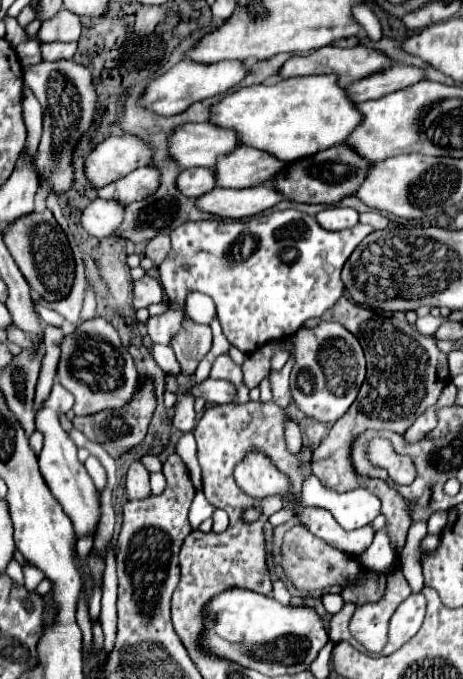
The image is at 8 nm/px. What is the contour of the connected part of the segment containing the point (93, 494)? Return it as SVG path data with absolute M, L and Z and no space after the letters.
M55 382L51 388L51 394L45 398L45 402L41 404L41 408L35 414L37 430L45 438L45 446L39 454L39 468L41 468L41 474L49 486L51 494L61 504L65 514L71 518L77 538L83 538L83 536L95 536L99 520L101 520L101 504L99 504L99 490L95 490L91 476L87 474L85 466L77 460L75 442L69 438L69 434L65 434L65 430L61 428L61 422L59 422L59 416L69 412L71 406L73 406L73 396L67 390L63 390L63 386L59 386L59 382Z

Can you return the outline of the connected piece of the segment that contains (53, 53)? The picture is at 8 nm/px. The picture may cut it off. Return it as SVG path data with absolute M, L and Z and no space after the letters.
M53 42L53 44L43 44L43 46L41 46L43 60L61 60L61 58L71 58L75 52L77 52L77 44L73 44L73 42L69 42L69 44Z

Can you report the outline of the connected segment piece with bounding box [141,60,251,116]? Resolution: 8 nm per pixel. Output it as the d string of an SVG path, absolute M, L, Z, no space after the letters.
M183 60L177 66L173 66L169 72L165 72L163 76L155 78L145 94L141 96L141 104L149 110L155 110L157 114L163 116L171 116L171 114L179 114L185 112L191 104L201 102L205 98L217 96L217 94L225 94L229 92L233 86L237 86L251 70L239 62L239 60L223 60L223 62L215 62L215 64L201 64L201 62L191 62L191 60Z

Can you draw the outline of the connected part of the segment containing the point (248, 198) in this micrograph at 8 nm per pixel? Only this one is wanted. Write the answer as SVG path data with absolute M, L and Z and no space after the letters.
M255 186L255 188L243 188L243 190L223 190L213 188L211 192L199 196L199 208L211 214L217 214L221 218L251 218L255 214L261 214L273 206L277 206L283 200L283 194L279 194L271 186Z

